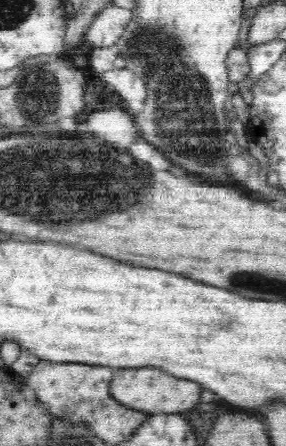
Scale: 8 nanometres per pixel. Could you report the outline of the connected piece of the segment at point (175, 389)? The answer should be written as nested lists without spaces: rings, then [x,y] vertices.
[[[149,366],[115,369],[109,383],[109,394],[124,406],[151,415],[190,410],[200,401],[202,388],[200,383],[179,379],[159,368]]]

